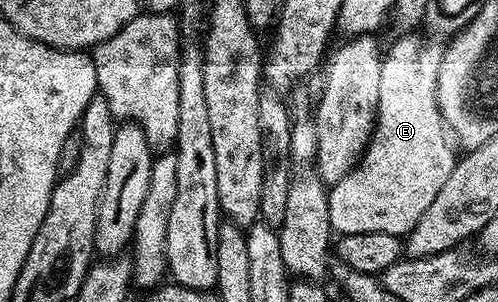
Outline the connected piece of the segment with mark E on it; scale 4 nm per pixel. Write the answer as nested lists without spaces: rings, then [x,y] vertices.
[[[399,36],[391,47],[386,47],[381,58],[381,96],[379,112],[375,116],[375,131],[366,152],[355,166],[340,182],[330,187],[329,220],[336,235],[360,234],[361,232],[389,232],[406,236],[425,216],[425,208],[433,204],[437,192],[449,180],[457,161],[456,143],[447,129],[447,122],[441,116],[437,104],[437,76],[441,68],[443,50],[430,46],[423,38]]]

